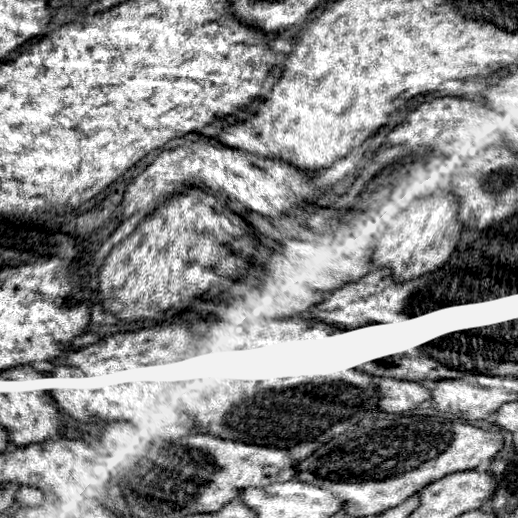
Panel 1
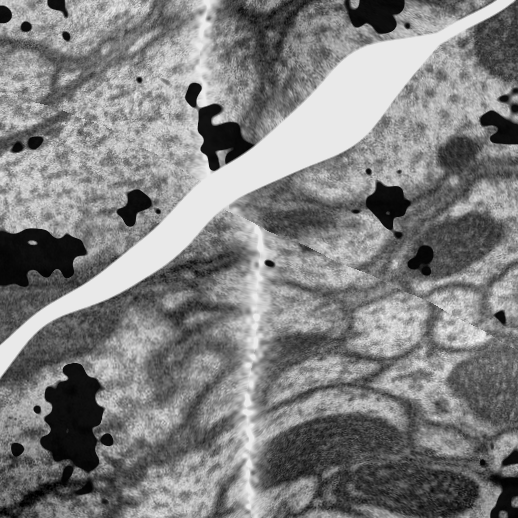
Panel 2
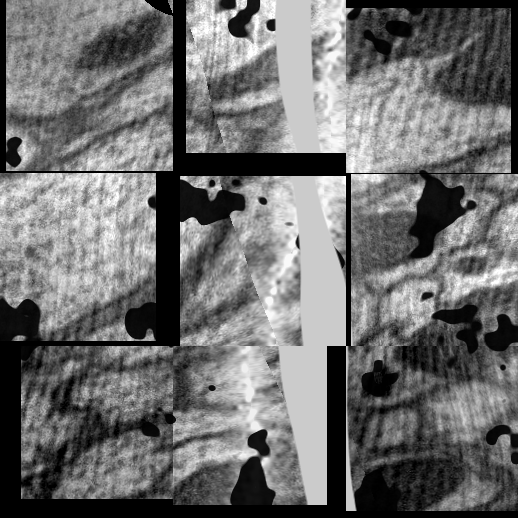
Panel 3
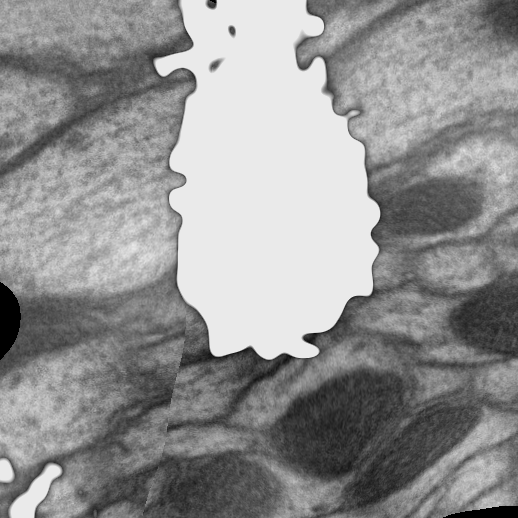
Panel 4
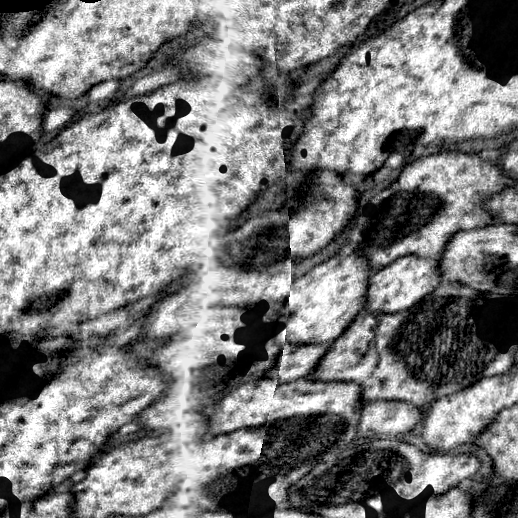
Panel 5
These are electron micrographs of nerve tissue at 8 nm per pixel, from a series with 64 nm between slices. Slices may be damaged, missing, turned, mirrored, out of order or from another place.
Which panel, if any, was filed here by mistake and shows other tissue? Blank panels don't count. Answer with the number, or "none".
none

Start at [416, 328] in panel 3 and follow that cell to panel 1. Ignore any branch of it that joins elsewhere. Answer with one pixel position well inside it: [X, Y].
[421, 238]

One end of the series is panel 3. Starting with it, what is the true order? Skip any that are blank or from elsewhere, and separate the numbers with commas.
3, 1, 4, 2, 5

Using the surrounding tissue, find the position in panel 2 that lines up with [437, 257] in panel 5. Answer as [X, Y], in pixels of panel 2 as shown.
[497, 286]

